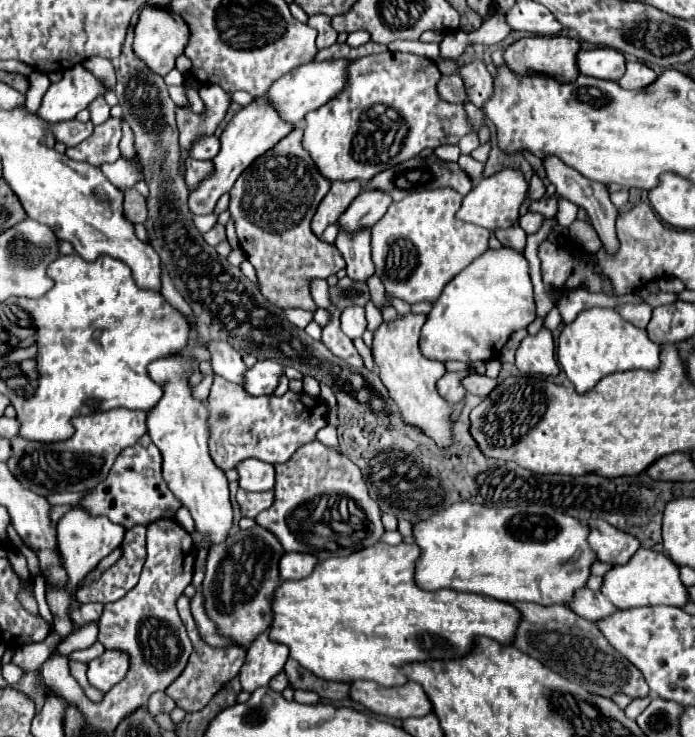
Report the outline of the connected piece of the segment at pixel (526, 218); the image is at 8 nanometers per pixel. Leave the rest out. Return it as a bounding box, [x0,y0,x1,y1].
[519,211,545,235]

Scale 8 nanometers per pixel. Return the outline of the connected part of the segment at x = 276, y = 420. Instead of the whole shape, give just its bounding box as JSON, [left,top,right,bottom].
[209,375,327,471]

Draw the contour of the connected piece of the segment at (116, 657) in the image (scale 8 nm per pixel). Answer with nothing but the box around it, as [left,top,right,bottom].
[87,649,131,693]

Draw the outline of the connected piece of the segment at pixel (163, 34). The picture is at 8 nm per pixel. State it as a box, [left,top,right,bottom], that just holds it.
[133,7,189,77]

